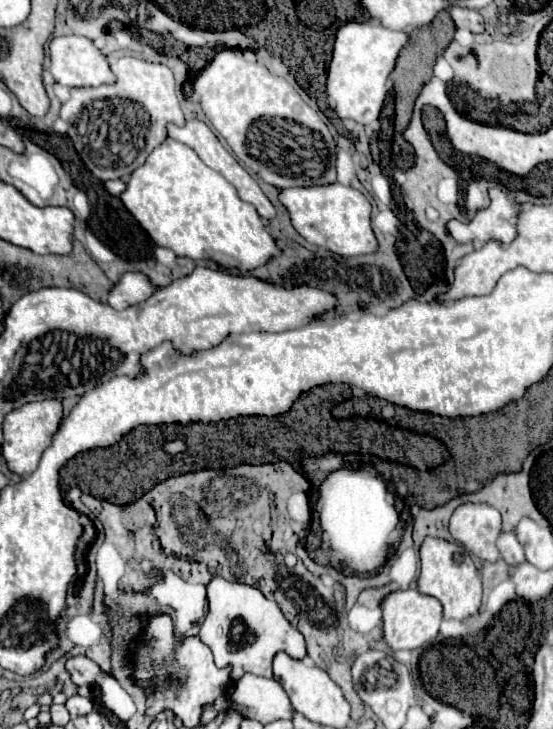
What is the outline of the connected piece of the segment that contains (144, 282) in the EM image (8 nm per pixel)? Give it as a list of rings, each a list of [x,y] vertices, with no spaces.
[[[127,272],[117,282],[117,286],[109,292],[109,306],[115,310],[125,310],[133,304],[145,302],[155,292],[155,286],[149,282],[145,274]]]

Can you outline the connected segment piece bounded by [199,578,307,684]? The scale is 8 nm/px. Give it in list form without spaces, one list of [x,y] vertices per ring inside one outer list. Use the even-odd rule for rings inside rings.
[[[213,578],[211,584],[207,586],[207,598],[211,600],[211,612],[207,612],[201,630],[199,630],[199,640],[207,644],[215,656],[215,664],[219,668],[231,666],[231,678],[229,684],[235,684],[243,674],[251,672],[255,676],[263,678],[273,678],[273,656],[277,652],[285,652],[291,658],[305,658],[307,648],[305,648],[305,638],[291,628],[287,618],[281,614],[279,606],[265,598],[261,590],[249,586],[249,584],[231,584],[223,578]],[[245,618],[245,628],[247,628],[247,638],[245,642],[237,648],[231,642],[231,628],[233,622]]]

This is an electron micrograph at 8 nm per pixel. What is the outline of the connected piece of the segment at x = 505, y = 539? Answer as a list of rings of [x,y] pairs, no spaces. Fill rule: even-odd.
[[[501,532],[499,540],[497,540],[497,548],[499,548],[503,560],[507,562],[507,566],[517,566],[517,564],[525,562],[523,546],[519,544],[519,540],[515,538],[513,532]]]

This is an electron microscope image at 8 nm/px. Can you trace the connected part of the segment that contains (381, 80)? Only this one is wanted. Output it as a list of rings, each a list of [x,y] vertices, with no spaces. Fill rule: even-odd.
[[[347,22],[339,28],[327,72],[327,102],[339,118],[353,118],[361,124],[371,124],[379,118],[387,94],[387,78],[407,42],[407,32],[395,32],[375,22]]]

